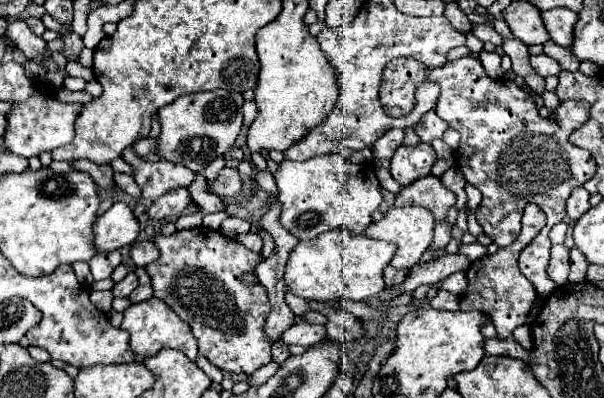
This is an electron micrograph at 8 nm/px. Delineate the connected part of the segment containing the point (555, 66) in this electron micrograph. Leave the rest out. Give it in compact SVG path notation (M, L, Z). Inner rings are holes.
M530 55L530 65L534 67L534 71L542 77L548 77L548 75L558 75L562 71L560 63L548 55Z

